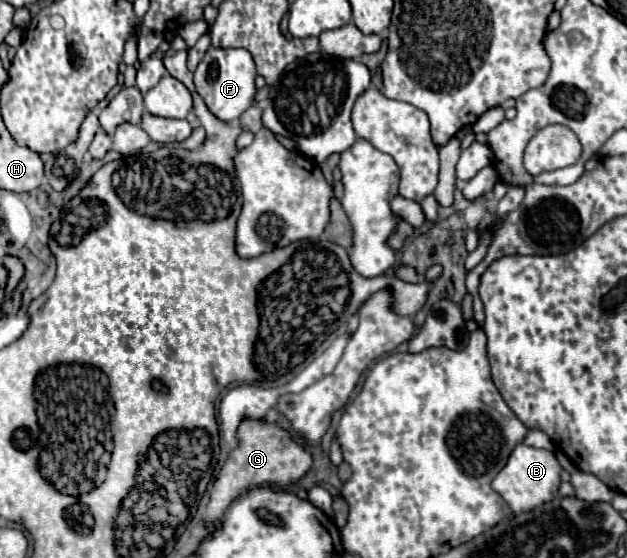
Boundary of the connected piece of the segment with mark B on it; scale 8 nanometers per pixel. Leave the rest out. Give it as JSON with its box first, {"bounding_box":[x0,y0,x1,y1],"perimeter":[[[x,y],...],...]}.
{"bounding_box":[491,444,561,514],"perimeter":[[[519,444],[491,486],[509,504],[513,514],[521,514],[525,510],[533,510],[533,506],[541,506],[541,502],[551,502],[557,496],[561,484],[559,474],[561,474],[561,466],[553,452]]]}

